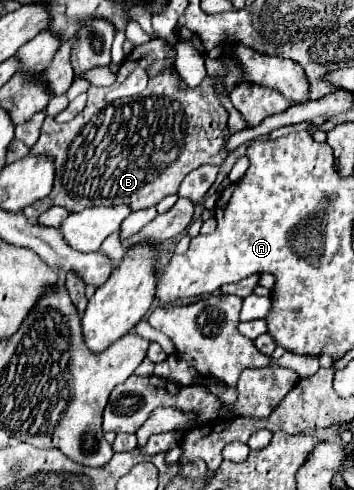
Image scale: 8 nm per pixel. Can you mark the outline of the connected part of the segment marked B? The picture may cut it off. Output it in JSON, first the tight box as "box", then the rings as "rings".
{"box":[23,73,229,219],"rings":[[[161,73],[149,81],[147,91],[139,97],[107,103],[105,95],[107,87],[91,87],[87,91],[85,109],[69,123],[59,125],[53,117],[45,117],[41,137],[37,139],[35,147],[31,147],[31,153],[45,155],[55,163],[55,181],[51,193],[45,199],[23,209],[27,219],[37,219],[53,205],[65,207],[69,213],[77,213],[93,205],[113,207],[121,203],[125,203],[133,211],[147,209],[157,205],[163,197],[177,193],[181,181],[193,169],[205,163],[220,166],[225,161],[226,143],[229,139],[229,131],[225,130],[227,111],[221,107],[213,89],[213,79],[209,75],[197,89],[179,91],[175,87],[175,77],[171,73]]]}

